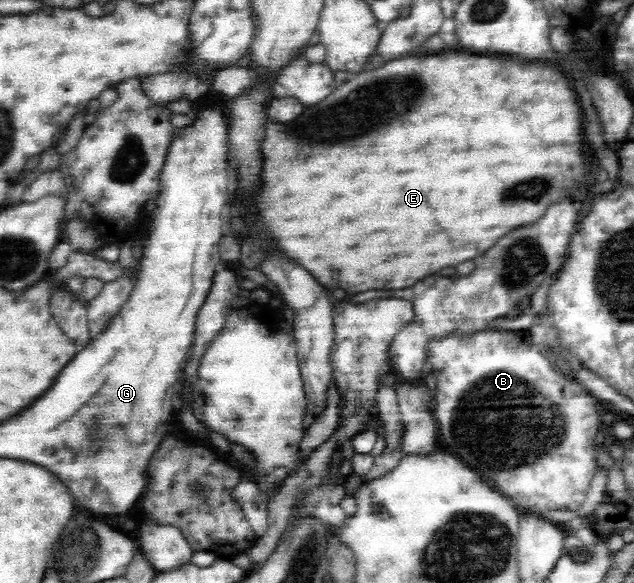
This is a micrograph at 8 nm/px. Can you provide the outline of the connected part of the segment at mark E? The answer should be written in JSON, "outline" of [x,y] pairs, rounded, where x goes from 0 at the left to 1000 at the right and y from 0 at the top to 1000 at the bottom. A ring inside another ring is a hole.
{"outline":[[[694,93],[694,96],[675,96],[675,99],[634,99],[634,103],[618,103],[612,110],[606,110],[603,117],[580,117],[590,123],[571,123],[562,127],[555,137],[549,141],[536,141],[521,160],[514,172],[505,172],[492,182],[481,184],[473,199],[457,206],[456,211],[440,211],[431,206],[418,209],[418,233],[412,238],[412,262],[416,269],[416,278],[412,281],[413,319],[407,322],[407,333],[399,340],[399,350],[407,357],[407,369],[413,370],[413,377],[407,377],[407,395],[410,398],[426,398],[426,405],[432,405],[432,412],[438,412],[438,419],[445,419],[445,432],[451,432],[451,439],[457,439],[457,446],[470,446],[470,453],[476,453],[508,491],[517,494],[539,494],[549,504],[565,504],[565,501],[577,501],[577,497],[634,497],[634,494],[647,494],[653,491],[659,480],[681,473],[688,467],[694,467],[703,456],[719,456],[726,449],[735,449],[760,432],[767,432],[779,412],[785,412],[792,401],[804,398],[808,391],[820,388],[820,384],[836,384],[849,374],[855,374],[861,353],[877,343],[880,336],[902,334],[907,328],[924,312],[926,292],[921,292],[921,271],[918,271],[918,185],[912,178],[909,158],[902,154],[896,134],[874,113],[864,110],[849,110],[849,106],[808,106],[808,103],[792,103],[792,99],[776,99],[776,96],[735,96],[732,93]],[[849,305],[849,322],[836,319],[836,309]]]}

